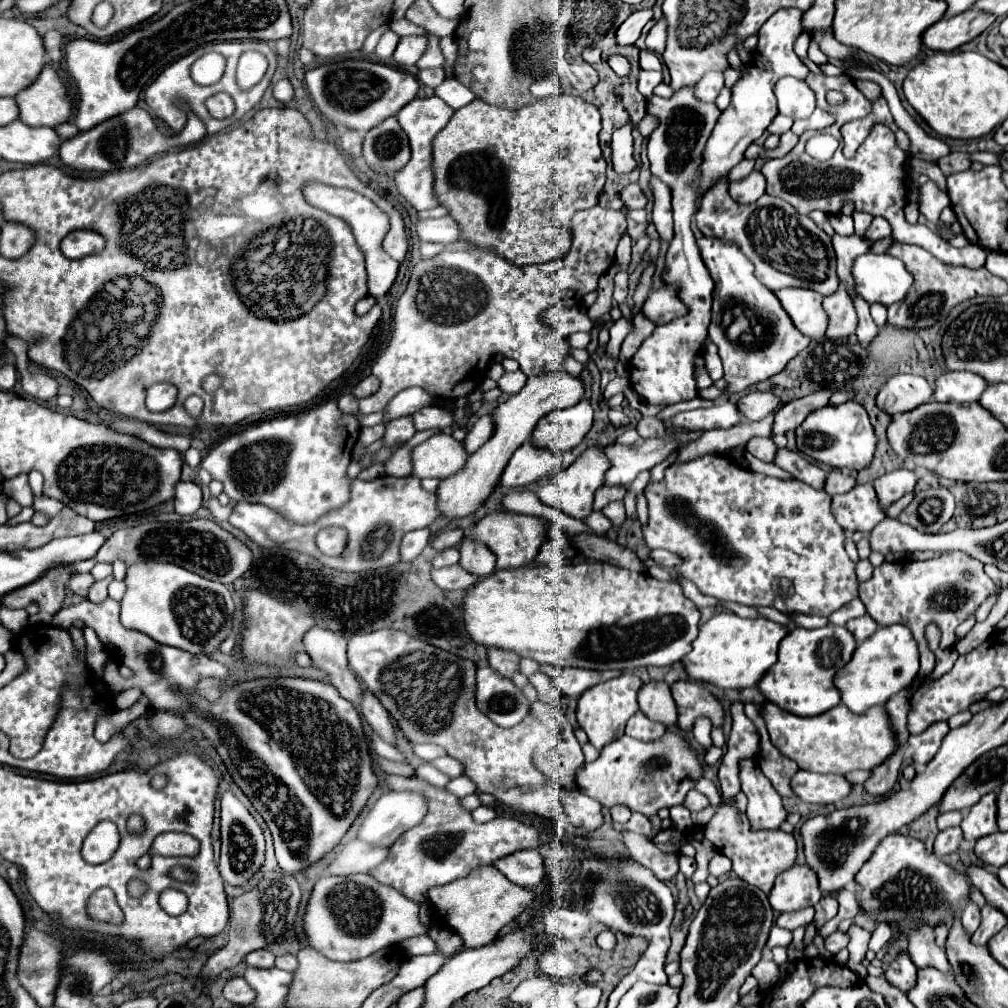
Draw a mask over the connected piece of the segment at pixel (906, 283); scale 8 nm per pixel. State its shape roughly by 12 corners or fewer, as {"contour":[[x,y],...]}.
{"contour":[[888,254],[854,260],[854,292],[890,306],[912,286],[904,262]]}

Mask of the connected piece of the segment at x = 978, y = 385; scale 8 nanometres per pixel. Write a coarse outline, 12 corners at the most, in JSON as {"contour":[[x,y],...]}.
{"contour":[[946,372],[938,402],[978,402],[988,382],[974,372]]}

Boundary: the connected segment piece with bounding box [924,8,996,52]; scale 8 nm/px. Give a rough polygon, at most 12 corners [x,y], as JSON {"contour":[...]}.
{"contour":[[970,8],[924,32],[924,46],[952,52],[980,36],[996,16]]}

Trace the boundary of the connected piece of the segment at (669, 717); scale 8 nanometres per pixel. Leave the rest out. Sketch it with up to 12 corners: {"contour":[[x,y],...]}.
{"contour":[[666,682],[644,684],[640,710],[650,720],[676,724],[678,712]]}

